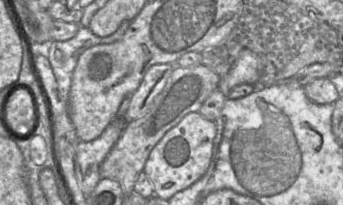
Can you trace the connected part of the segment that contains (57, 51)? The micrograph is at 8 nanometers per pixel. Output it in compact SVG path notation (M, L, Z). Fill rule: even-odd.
M123 22L113 34L106 37L95 35L88 27L79 27L73 38L52 42L47 58L62 96L69 96L72 75L79 56L93 46L118 41L128 30L130 22Z

